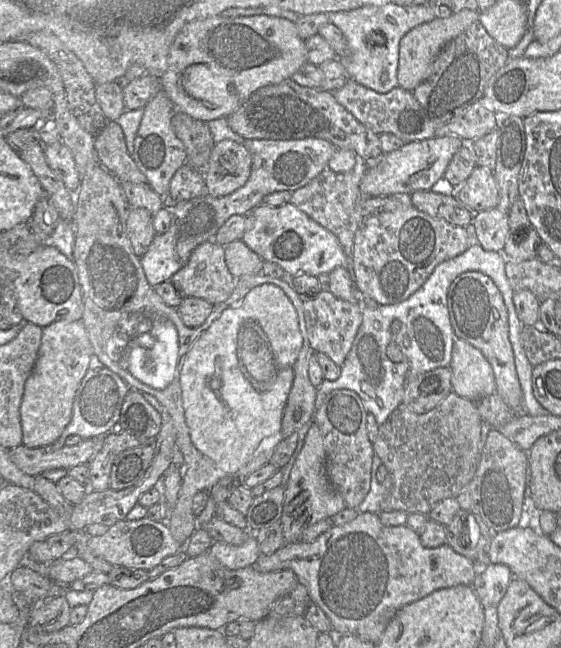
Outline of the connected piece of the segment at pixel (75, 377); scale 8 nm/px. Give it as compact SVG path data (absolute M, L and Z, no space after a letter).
M58 320L42 328L41 343L33 369L25 382L20 404L22 445L52 445L71 420L76 391L88 369L93 347L81 320Z

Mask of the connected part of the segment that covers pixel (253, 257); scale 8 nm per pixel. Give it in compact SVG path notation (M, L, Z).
M241 239L224 246L224 257L227 268L236 279L244 275L262 273L264 261Z

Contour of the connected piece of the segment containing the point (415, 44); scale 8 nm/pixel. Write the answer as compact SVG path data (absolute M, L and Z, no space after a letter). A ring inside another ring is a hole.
M463 9L447 18L434 18L432 21L420 24L407 32L399 43L399 59L397 79L398 85L404 90L413 91L432 73L433 63L442 48L479 20L478 10Z

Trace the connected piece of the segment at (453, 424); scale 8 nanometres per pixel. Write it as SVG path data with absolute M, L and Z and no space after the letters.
M451 391L435 408L418 414L401 403L379 426L374 452L393 477L393 486L381 503L381 512L403 511L407 514L429 512L443 499L456 498L473 479L479 466L484 444L481 440L483 422L473 401Z

